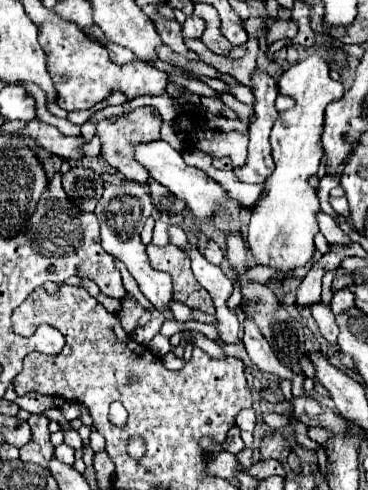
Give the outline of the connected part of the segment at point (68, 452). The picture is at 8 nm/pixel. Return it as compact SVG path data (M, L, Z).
M59 444L59 446L55 448L55 458L57 458L59 462L65 462L65 464L73 466L75 450L73 450L71 446L67 446L67 444Z

